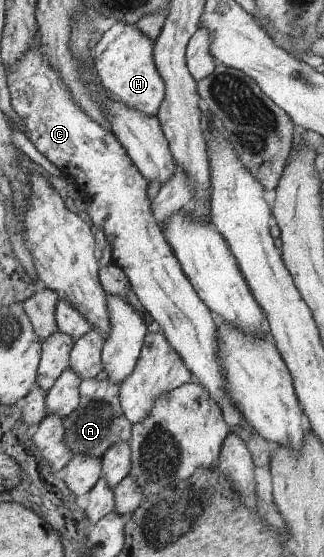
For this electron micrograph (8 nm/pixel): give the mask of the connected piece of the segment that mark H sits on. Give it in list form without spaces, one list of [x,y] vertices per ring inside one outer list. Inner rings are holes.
[[[119,21],[103,34],[94,51],[95,69],[105,93],[113,101],[141,111],[149,117],[156,115],[165,95],[165,83],[155,67],[154,45],[155,42],[139,31],[137,24],[129,25]]]

